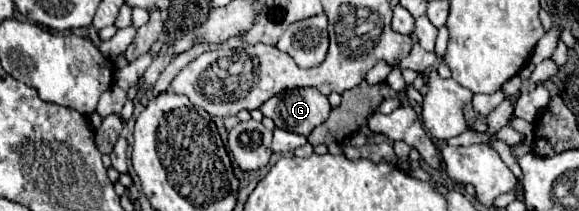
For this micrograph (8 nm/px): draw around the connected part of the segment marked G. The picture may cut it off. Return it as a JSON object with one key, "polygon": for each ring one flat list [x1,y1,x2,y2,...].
{"polygon":[[292,88,292,90,282,90,280,94,276,94,270,100,266,100,260,106,260,112,264,116,272,118,274,124,276,124,276,128,308,136,316,126,320,126,320,124,324,124,328,120,330,104,328,104,328,96,324,96,316,88]]}

